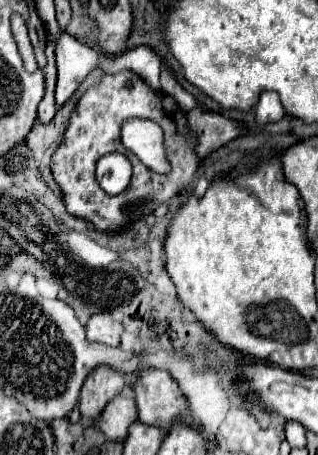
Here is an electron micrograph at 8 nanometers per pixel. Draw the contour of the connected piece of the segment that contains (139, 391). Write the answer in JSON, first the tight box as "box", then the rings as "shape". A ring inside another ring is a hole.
{"box":[132,369,194,429],"shape":[[[142,369],[132,385],[132,391],[138,407],[138,421],[160,429],[170,429],[170,425],[182,417],[182,421],[194,425],[186,397],[170,373]]]}

